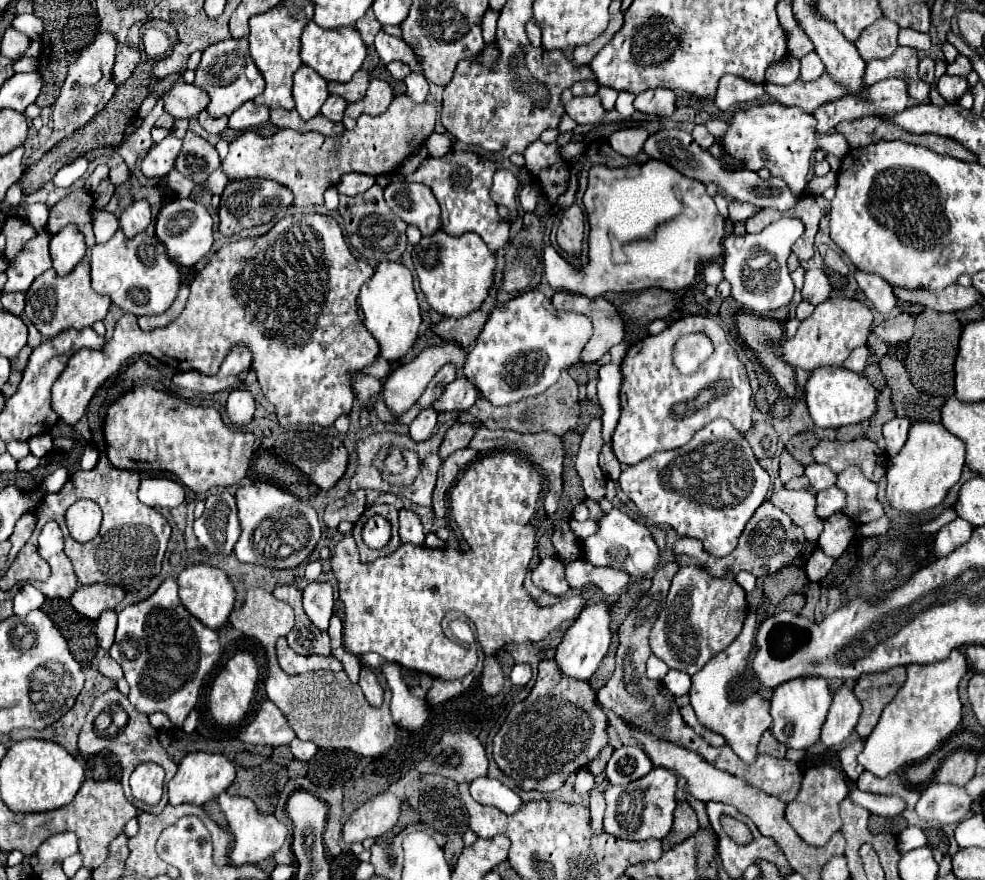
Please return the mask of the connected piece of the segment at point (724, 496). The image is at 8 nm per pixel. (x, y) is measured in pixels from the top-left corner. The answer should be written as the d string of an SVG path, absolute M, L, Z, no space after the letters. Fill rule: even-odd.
M725 419L705 425L681 449L655 453L625 467L619 477L623 493L647 519L671 525L679 535L701 539L715 557L725 557L737 547L747 521L765 501L769 481L767 471L757 463L745 437Z

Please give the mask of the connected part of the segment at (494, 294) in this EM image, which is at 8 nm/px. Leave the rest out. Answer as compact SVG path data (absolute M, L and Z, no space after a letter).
M493 287L485 305L481 305L481 309L477 309L477 313L471 313L469 317L463 317L463 319L443 319L433 325L433 331L445 341L453 339L469 349L477 343L477 337L479 337L483 325L487 323L491 311L497 305L499 305L499 291L497 291L497 287Z

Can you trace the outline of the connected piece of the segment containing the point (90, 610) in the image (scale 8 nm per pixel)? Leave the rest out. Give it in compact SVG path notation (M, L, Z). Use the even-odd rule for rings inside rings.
M103 583L93 585L79 585L75 593L71 595L71 605L77 613L81 613L87 619L97 619L103 611L115 609L125 593L117 587L109 587Z

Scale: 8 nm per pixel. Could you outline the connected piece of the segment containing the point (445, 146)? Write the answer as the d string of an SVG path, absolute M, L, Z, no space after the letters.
M433 132L426 140L428 156L439 158L449 152L452 140L445 134Z

